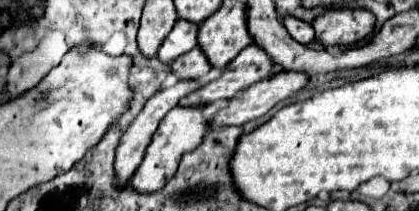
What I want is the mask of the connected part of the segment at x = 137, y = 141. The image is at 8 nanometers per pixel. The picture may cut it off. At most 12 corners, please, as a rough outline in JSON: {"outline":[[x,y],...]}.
{"outline":[[198,80],[158,90],[124,132],[116,178],[124,186],[140,166],[162,118]]}

